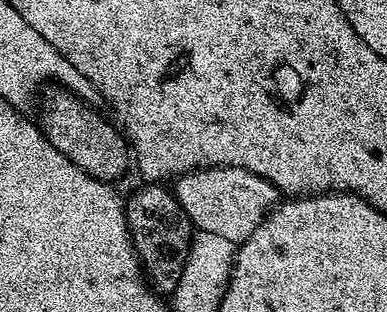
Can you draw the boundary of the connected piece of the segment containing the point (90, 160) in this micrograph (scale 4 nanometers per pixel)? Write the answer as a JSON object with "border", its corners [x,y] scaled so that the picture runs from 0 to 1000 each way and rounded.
{"border":[[[140,282],[121,308],[119,356],[109,365],[109,391],[103,388],[109,429],[134,462],[134,474],[165,487],[165,500],[176,500],[176,513],[186,513],[196,538],[227,551],[227,564],[261,583],[302,587],[302,571],[333,532],[339,542],[339,471],[318,420],[282,375],[261,378],[238,343],[220,340],[191,301],[199,298],[171,282]]]}

